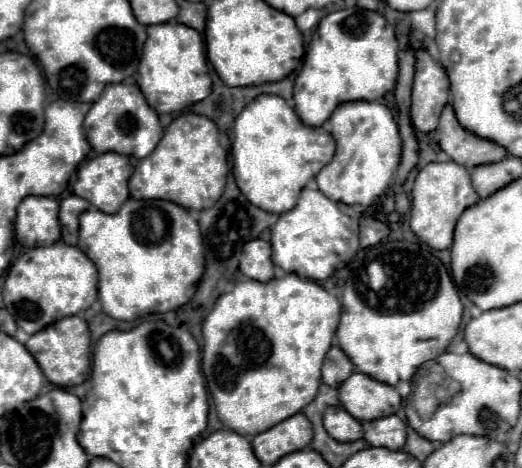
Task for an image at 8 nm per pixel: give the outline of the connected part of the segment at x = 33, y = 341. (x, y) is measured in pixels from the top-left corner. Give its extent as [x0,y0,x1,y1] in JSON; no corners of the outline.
[26,315,90,387]

